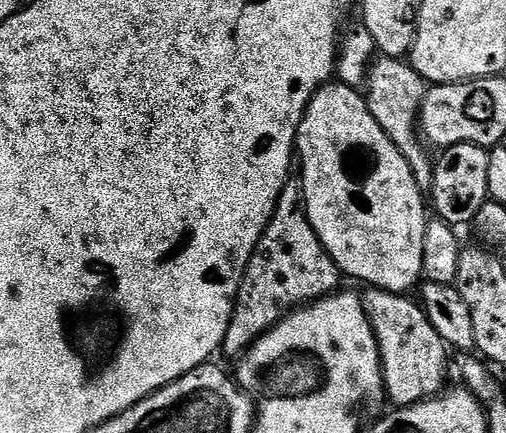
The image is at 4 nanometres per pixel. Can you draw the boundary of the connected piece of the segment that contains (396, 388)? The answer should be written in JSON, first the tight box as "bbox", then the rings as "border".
{"bbox":[361,288,448,406],"border":[[[379,288],[363,291],[361,298],[374,337],[378,340],[382,383],[391,405],[405,406],[437,396],[445,385],[442,383],[446,380],[448,345],[436,330],[432,330],[432,322],[428,322],[421,303],[401,292],[385,292]]]}

